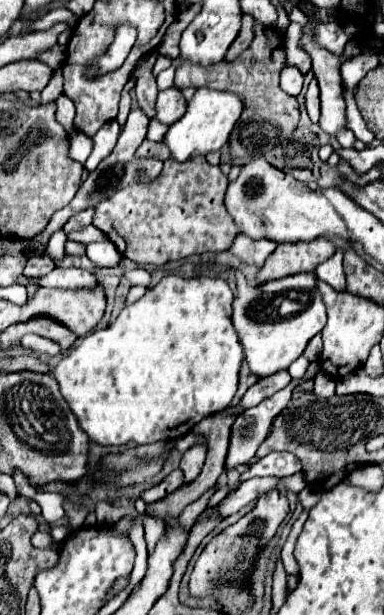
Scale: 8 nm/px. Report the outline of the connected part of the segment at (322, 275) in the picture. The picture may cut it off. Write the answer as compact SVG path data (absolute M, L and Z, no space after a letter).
M336 251L328 261L324 261L322 265L318 265L316 275L318 275L318 279L326 281L328 285L332 285L338 291L346 289L344 269L342 269L342 251Z

